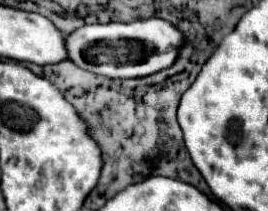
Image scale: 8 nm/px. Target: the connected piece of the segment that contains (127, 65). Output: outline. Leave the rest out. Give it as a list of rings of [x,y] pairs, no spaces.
[[[147,18],[129,24],[85,24],[65,36],[67,58],[81,70],[105,78],[141,78],[159,72],[175,62],[179,42],[183,42],[179,30],[161,18]]]

